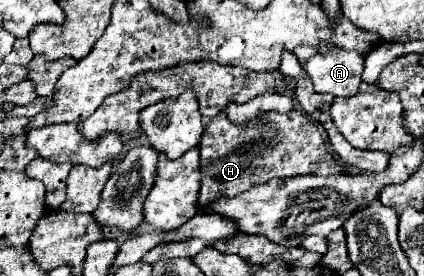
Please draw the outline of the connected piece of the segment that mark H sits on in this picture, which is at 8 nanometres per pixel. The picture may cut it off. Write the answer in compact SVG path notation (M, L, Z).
M290 110L288 114L268 114L264 122L258 124L232 124L220 112L210 120L206 132L200 140L200 194L198 204L204 206L220 196L234 198L240 192L256 184L264 184L270 178L286 178L298 174L340 174L338 158L328 152L324 138L320 136L314 122L310 122L304 112Z

